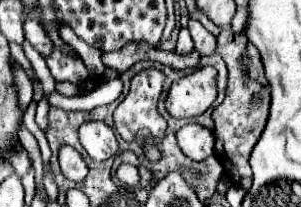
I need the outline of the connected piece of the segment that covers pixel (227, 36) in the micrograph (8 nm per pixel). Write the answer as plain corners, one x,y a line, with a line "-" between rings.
221,32
217,36
217,52
223,56
227,70
229,70
229,80
227,80
227,96
223,100
223,104
219,104
211,118
213,118
215,136
215,156
217,160
223,164
225,172
229,174
229,178
233,180
233,184
249,190
251,182
253,182
253,172
249,166
249,156
251,150
255,146
255,142
259,140
267,116
269,116
269,108
261,108
261,106
269,106
271,104
271,92
267,86
261,86
259,82
249,80
249,76
245,76
245,72
241,70
241,54
247,46
247,36
245,34
233,34
233,32

